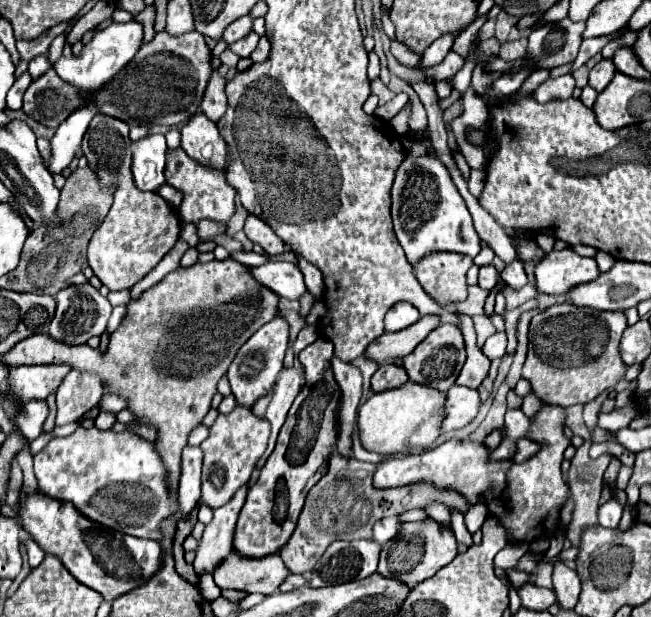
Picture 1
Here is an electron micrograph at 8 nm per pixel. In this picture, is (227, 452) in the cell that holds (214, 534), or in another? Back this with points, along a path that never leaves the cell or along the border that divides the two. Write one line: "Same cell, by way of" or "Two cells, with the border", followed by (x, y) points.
Two cells, with the border (214, 511), (217, 508), (222, 508), (233, 498), (235, 492), (239, 491), (239, 488), (248, 484)

